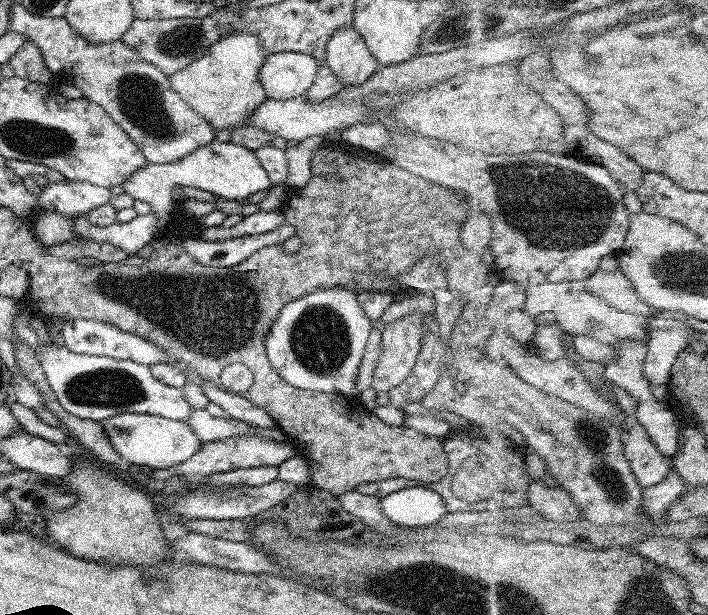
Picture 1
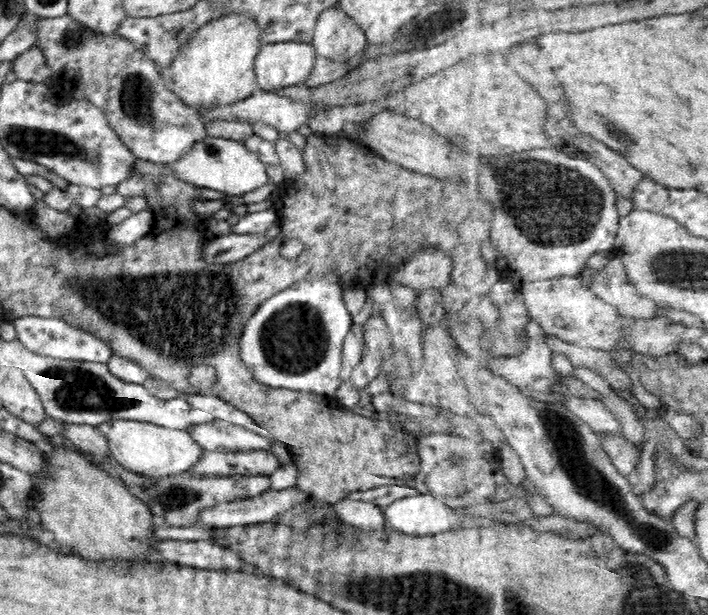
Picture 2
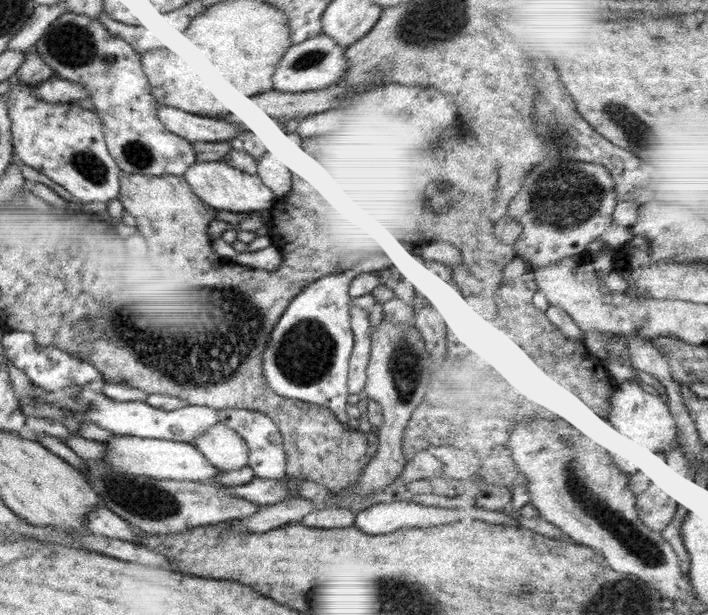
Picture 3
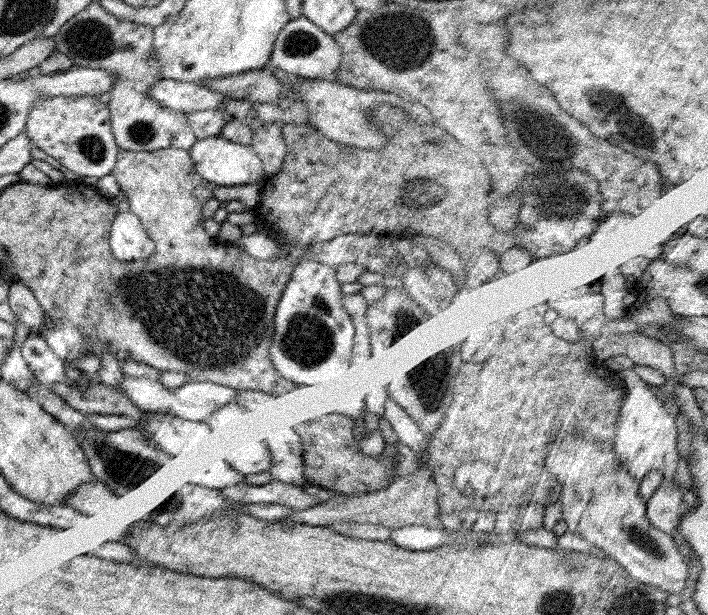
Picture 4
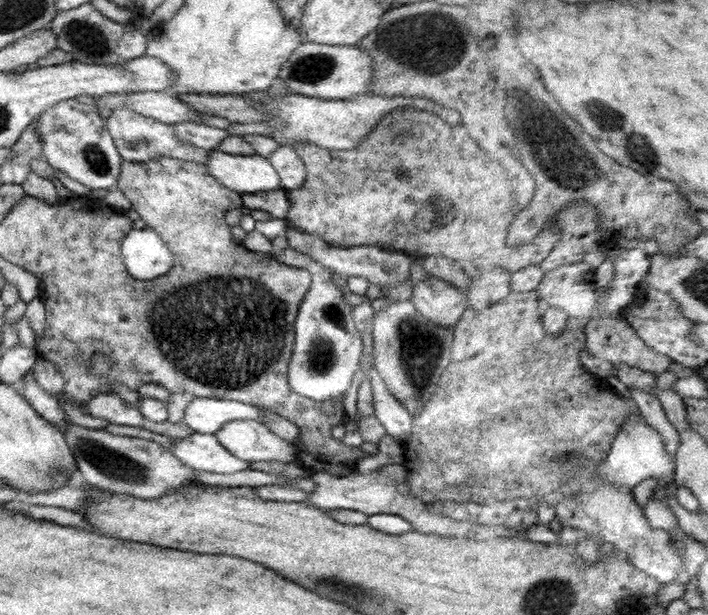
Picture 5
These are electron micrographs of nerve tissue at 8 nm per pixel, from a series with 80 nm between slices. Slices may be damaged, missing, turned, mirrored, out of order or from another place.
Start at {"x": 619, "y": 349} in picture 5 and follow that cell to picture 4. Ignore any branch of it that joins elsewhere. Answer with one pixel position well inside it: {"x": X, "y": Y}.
{"x": 621, "y": 338}

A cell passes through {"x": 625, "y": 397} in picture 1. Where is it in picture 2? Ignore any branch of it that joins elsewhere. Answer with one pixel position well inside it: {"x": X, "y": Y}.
{"x": 626, "y": 456}

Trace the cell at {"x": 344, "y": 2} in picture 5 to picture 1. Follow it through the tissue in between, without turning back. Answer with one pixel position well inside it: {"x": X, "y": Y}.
{"x": 347, "y": 56}

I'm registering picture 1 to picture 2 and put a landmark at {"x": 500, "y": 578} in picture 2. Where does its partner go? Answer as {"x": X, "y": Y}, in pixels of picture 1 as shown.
{"x": 495, "y": 574}

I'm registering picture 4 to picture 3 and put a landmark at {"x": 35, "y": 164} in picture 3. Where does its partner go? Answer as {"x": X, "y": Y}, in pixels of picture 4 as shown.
{"x": 39, "y": 143}

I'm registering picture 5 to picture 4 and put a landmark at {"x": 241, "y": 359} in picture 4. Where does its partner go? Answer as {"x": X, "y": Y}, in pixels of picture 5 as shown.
{"x": 253, "y": 374}

